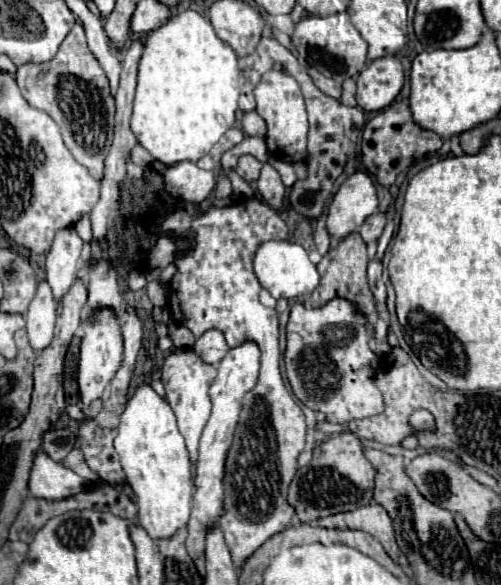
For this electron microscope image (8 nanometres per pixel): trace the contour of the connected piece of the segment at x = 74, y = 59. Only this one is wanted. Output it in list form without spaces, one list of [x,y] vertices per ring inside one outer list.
[[[75,23],[51,61],[39,65],[21,65],[17,69],[17,87],[21,89],[21,95],[27,99],[29,105],[49,113],[49,117],[59,125],[63,141],[77,163],[87,167],[93,179],[101,181],[101,175],[105,171],[105,155],[109,153],[113,141],[115,99],[111,95],[109,79],[103,67],[87,49],[83,25]]]

